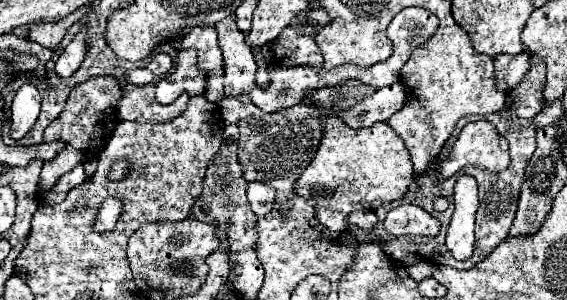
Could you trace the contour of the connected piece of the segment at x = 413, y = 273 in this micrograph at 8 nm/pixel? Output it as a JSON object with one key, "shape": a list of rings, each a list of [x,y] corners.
{"shape":[[[416,263],[416,265],[408,267],[408,273],[410,273],[410,277],[412,277],[414,281],[420,281],[420,279],[432,275],[432,271],[434,271],[434,267],[432,267],[430,263]]]}

